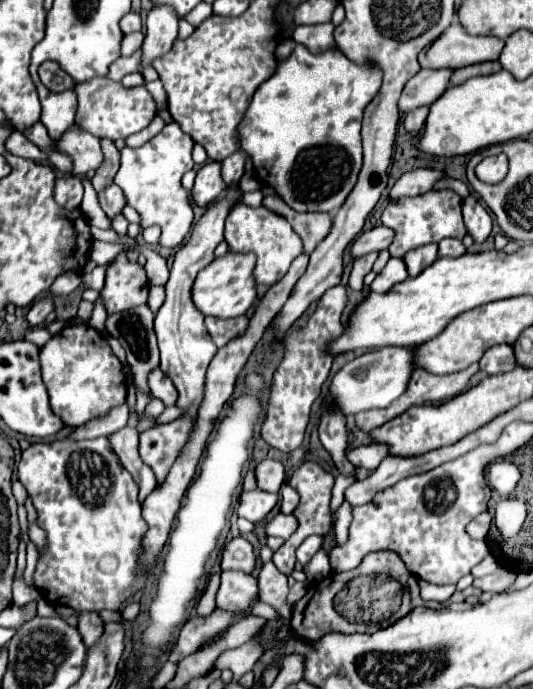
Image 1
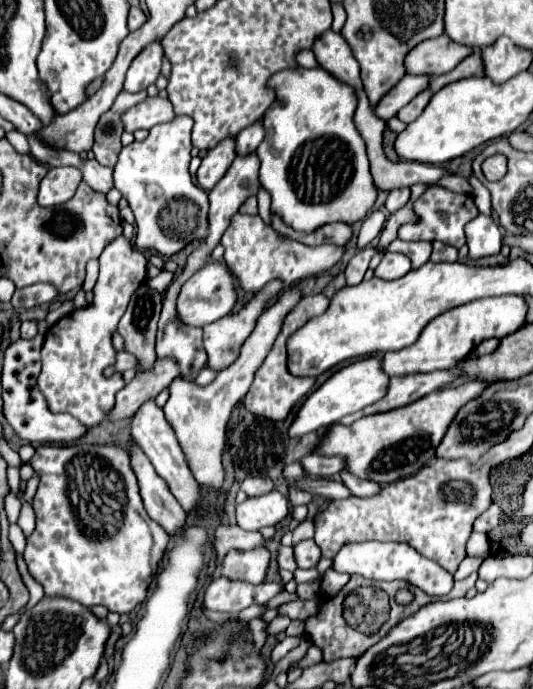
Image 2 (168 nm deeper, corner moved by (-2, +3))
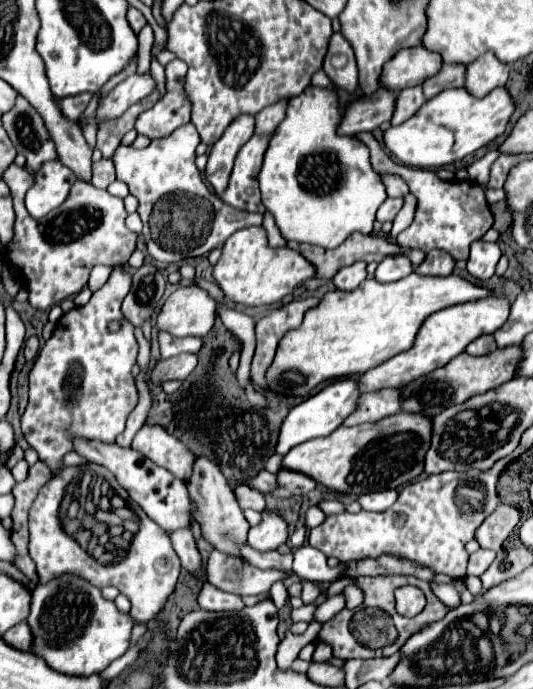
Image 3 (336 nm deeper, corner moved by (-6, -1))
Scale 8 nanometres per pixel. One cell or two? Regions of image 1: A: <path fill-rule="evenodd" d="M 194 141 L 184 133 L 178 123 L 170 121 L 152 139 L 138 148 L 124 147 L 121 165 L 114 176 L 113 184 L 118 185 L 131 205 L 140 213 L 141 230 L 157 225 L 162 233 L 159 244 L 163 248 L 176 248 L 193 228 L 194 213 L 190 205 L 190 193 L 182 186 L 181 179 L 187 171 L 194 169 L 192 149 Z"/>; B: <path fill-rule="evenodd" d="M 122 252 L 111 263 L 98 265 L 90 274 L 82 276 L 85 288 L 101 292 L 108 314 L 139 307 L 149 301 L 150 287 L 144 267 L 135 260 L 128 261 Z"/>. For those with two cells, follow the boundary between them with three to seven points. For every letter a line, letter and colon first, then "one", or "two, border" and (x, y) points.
A: one
B: two, border (111, 263), (105, 270), (101, 292)

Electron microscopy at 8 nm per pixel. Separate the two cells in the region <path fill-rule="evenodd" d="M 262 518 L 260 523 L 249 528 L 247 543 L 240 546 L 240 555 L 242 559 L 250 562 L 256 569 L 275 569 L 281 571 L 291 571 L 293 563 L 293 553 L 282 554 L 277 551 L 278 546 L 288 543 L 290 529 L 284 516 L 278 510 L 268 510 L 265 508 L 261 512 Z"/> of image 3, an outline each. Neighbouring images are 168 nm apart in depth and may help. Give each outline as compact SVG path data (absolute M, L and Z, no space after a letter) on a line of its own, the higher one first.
M265 508L261 515L260 523L249 528L247 543L250 547L260 551L270 551L288 543L291 531L284 516L278 510L268 510L268 508Z
M244 543L240 546L242 559L250 562L256 569L275 569L281 571L291 571L293 563L293 553L282 554L277 550L260 551L251 548L250 544Z

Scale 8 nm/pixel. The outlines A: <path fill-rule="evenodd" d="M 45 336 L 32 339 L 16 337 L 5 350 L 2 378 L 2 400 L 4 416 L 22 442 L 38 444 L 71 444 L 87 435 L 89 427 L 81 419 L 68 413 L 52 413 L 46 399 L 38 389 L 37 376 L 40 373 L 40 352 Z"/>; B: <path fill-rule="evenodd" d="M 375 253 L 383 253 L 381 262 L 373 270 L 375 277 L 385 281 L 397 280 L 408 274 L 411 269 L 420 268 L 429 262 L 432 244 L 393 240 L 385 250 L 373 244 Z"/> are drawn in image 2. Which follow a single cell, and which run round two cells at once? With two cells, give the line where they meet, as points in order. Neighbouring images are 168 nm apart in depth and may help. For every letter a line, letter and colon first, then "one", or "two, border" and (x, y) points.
A: one
B: two, border (381, 252), (403, 253), (409, 259), (411, 268)

